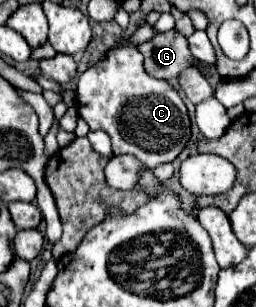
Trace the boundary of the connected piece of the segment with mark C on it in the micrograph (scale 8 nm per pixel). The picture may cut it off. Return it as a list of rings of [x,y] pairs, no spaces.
[[[135,46],[113,48],[103,62],[79,76],[77,112],[91,130],[103,130],[111,136],[115,154],[131,154],[147,168],[173,162],[191,136],[187,106],[179,92],[167,80],[147,76],[143,56]]]

